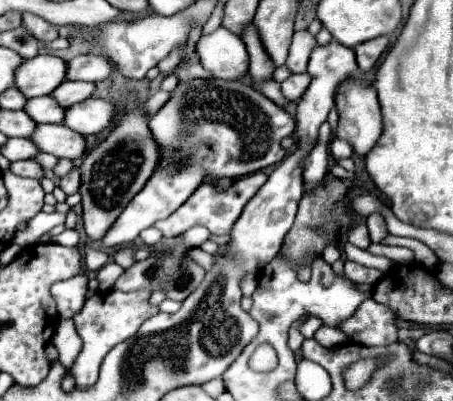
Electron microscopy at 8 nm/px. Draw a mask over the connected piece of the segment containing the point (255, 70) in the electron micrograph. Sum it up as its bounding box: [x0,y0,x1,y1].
[243,24,275,86]

